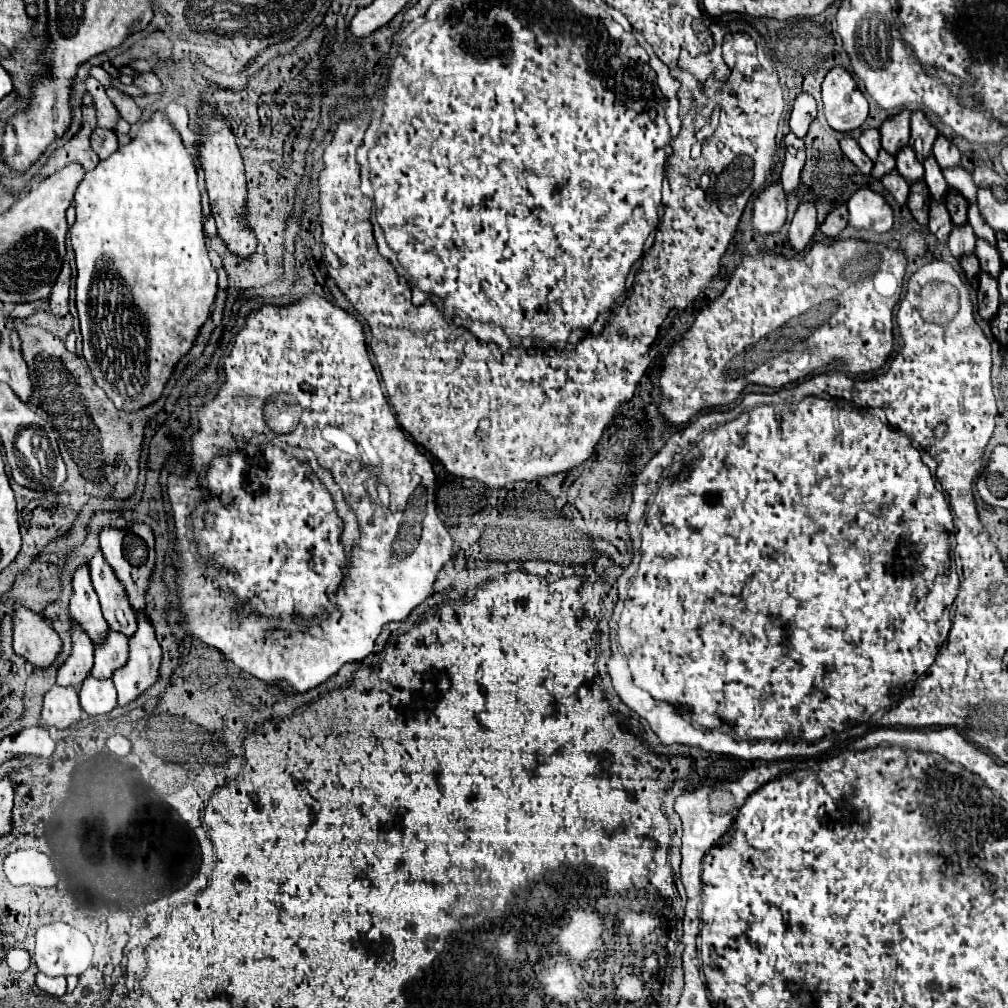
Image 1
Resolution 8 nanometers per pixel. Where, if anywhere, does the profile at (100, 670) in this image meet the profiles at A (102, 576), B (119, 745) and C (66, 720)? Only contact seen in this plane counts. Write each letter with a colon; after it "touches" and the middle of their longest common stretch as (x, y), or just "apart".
A: touches (120, 632)
B: apart
C: apart

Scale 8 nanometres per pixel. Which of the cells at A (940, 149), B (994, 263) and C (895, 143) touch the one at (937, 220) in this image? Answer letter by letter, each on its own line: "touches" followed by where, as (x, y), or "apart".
A: apart
B: apart
C: apart

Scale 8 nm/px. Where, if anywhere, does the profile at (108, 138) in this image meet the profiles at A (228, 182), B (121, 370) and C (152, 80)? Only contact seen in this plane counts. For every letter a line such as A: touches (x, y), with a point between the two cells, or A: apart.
A: apart
B: touches (110, 155)
C: apart

